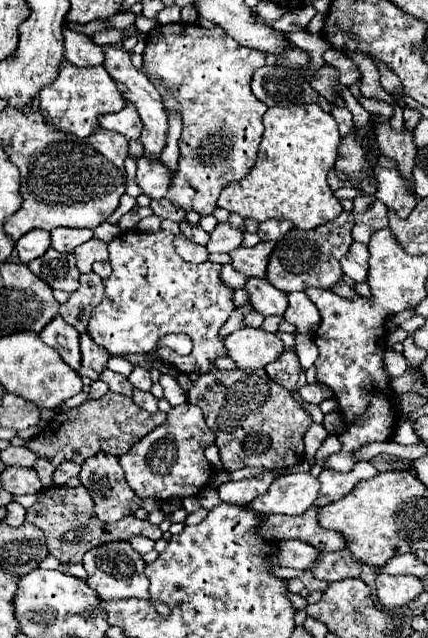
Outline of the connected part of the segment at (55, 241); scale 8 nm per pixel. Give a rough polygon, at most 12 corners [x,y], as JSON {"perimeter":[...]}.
{"perimeter":[[59,227],[51,231],[51,247],[73,253],[93,237],[90,229]]}

